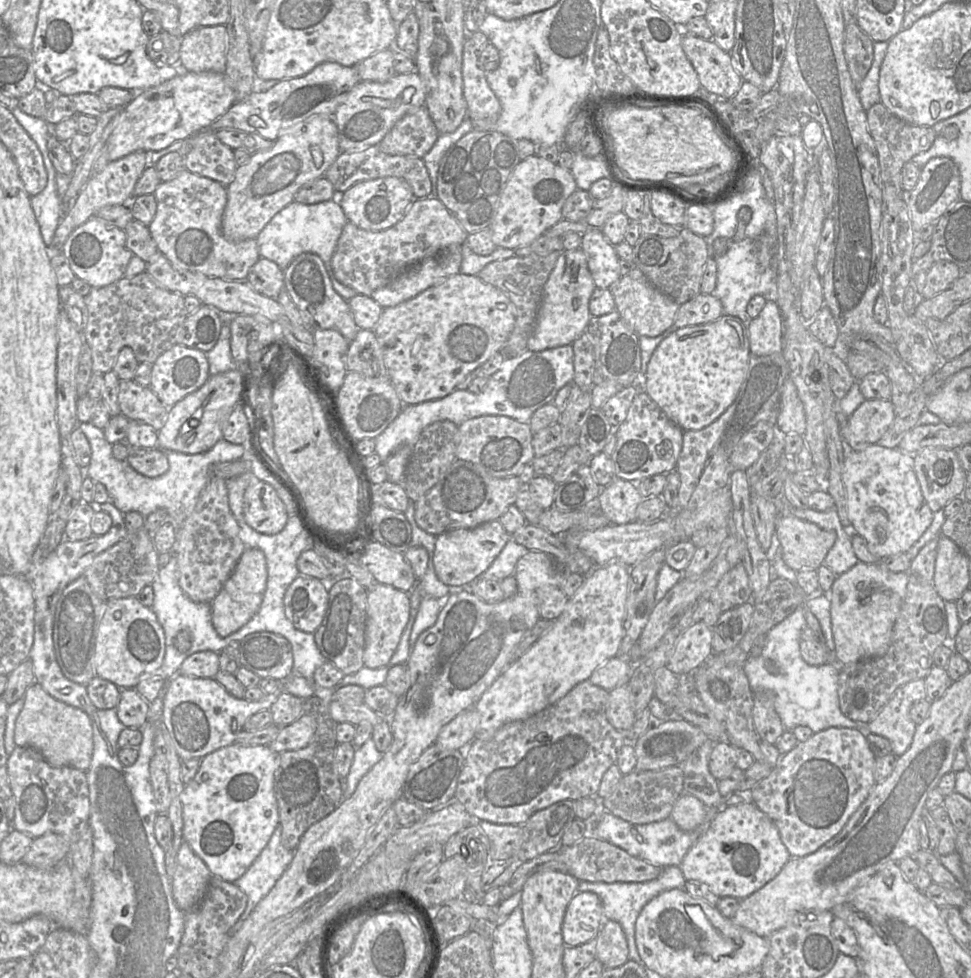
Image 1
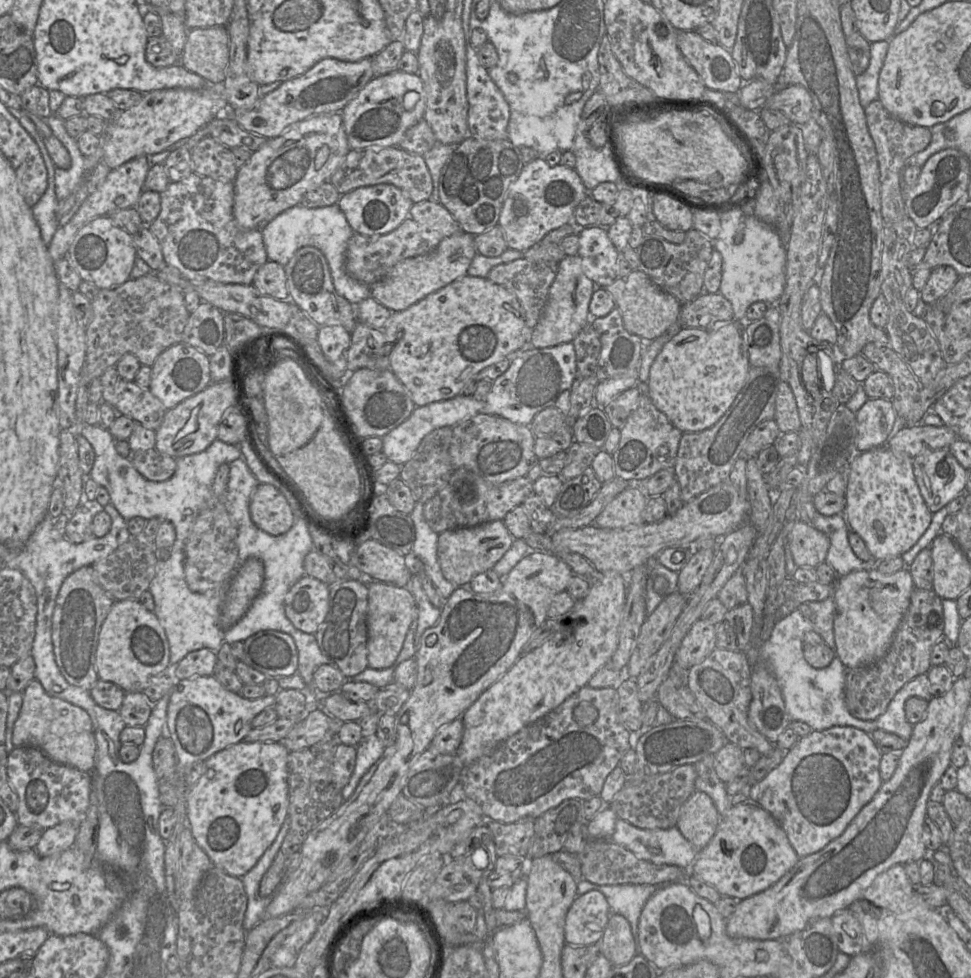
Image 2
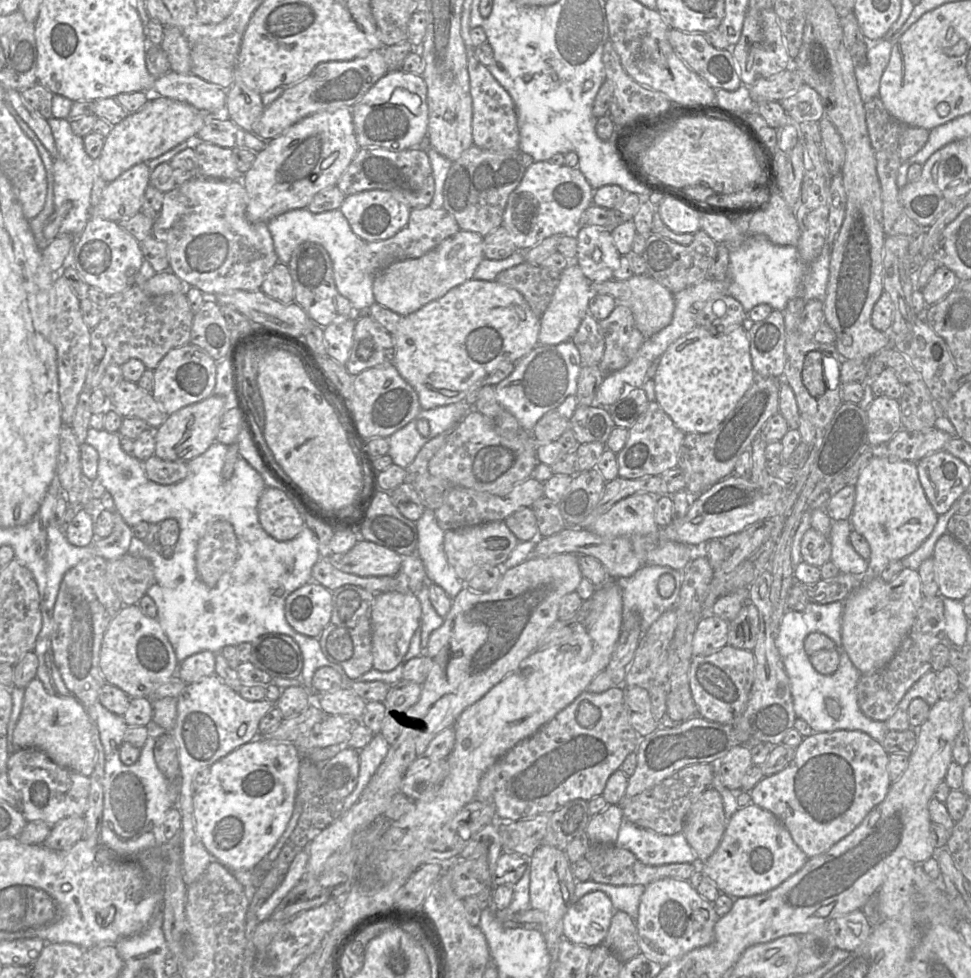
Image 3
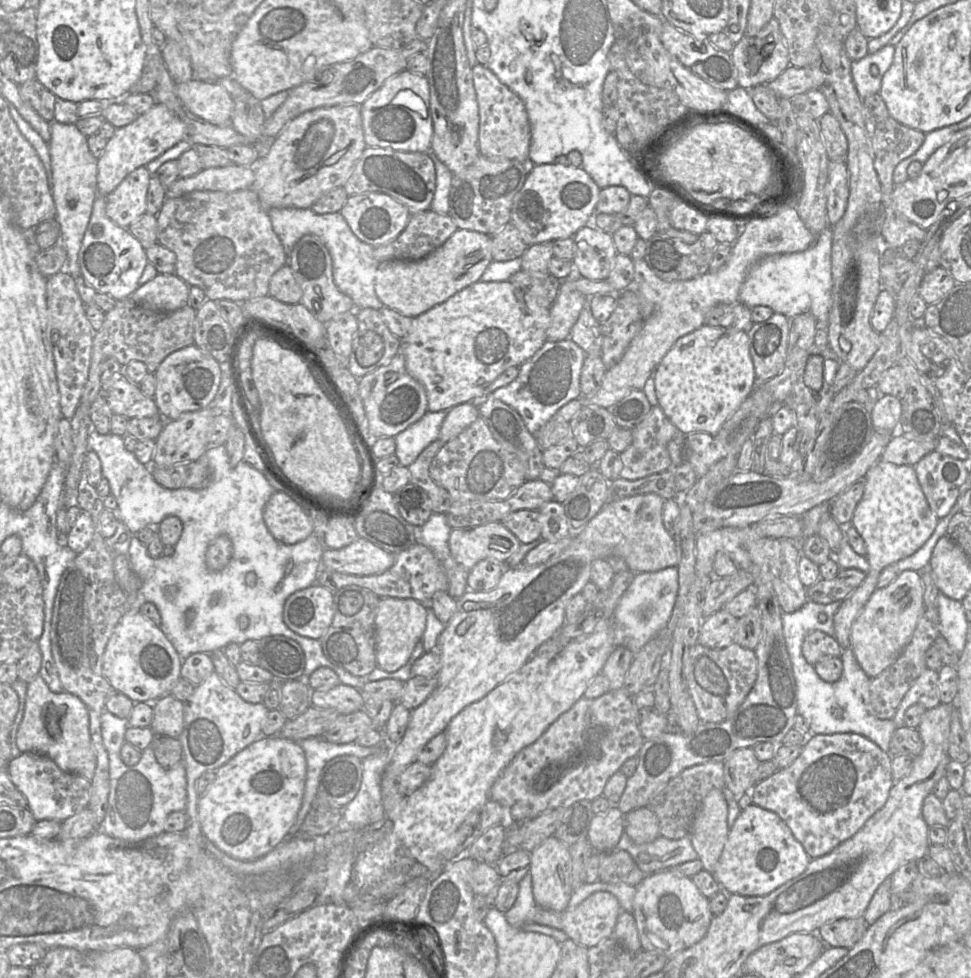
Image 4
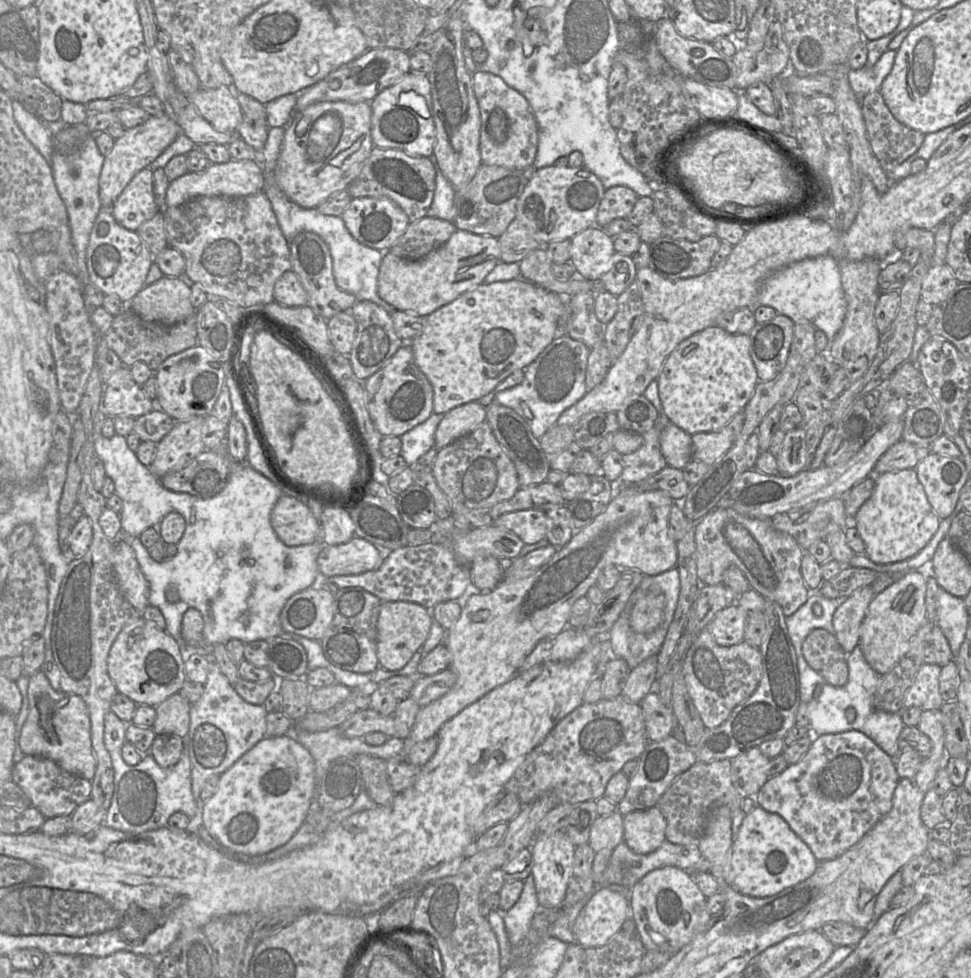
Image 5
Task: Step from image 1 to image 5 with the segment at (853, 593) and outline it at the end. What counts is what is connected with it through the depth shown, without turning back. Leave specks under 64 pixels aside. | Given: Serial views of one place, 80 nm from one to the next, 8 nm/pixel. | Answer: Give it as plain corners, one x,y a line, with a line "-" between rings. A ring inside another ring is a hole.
911,570
899,577
884,591
874,595
860,628
859,646
869,666
878,674
890,672
905,656
910,642
927,620
925,594
926,570

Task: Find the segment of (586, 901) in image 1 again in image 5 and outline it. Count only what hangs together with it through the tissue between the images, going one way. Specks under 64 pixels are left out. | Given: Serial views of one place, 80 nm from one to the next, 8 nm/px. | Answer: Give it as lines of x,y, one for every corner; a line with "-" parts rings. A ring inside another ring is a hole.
597,886
589,901
579,912
572,931
583,948
604,946
630,917
629,896

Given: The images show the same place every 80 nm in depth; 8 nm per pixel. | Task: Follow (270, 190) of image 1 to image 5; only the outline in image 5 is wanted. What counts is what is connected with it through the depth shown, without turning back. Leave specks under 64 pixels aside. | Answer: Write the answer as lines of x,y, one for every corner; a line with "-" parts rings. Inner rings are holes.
317,102
296,111
285,127
283,145
274,169
278,187
303,208
317,208
334,193
347,189
374,147
371,115
370,102

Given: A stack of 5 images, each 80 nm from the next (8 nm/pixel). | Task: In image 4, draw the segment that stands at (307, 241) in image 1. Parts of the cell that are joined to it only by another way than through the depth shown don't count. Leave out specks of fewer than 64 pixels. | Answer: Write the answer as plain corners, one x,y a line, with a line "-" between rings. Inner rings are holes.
271,208
268,211
274,232
279,237
287,254
290,253
295,243
304,235
310,234
317,236
328,249
332,260
332,274
336,287
344,294
349,296
355,310
363,308
374,308
380,310
384,304
379,300
375,293
374,280
380,262
374,257
374,247
361,241
350,229
341,212
317,214
311,208

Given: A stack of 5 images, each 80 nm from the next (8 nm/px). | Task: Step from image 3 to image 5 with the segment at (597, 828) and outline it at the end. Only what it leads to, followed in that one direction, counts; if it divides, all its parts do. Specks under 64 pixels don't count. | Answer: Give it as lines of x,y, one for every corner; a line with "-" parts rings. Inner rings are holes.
618,811
609,815
599,815
594,821
588,843
594,852
613,851
624,837
624,816

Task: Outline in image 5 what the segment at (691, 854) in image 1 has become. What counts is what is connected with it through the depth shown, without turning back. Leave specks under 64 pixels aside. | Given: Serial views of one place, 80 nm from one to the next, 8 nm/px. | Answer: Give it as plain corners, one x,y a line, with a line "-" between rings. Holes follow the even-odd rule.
756,806
745,815
733,840
729,885
747,896
769,897
809,878
818,864
810,848
780,815

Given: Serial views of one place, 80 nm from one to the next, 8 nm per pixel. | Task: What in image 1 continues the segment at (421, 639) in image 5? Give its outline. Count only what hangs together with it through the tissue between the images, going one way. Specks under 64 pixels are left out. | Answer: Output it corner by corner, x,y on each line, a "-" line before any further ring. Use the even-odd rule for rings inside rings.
375,583
367,588
367,608
363,662
364,666
377,669
388,665
400,642
410,616
409,592
391,585

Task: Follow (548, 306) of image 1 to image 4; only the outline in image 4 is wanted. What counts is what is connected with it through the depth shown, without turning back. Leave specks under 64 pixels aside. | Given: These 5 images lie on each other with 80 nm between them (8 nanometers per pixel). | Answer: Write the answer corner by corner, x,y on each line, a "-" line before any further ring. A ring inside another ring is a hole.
569,278
562,280
558,295
550,307
551,323
546,331
547,341
561,341
570,337
585,304
586,296
574,288

